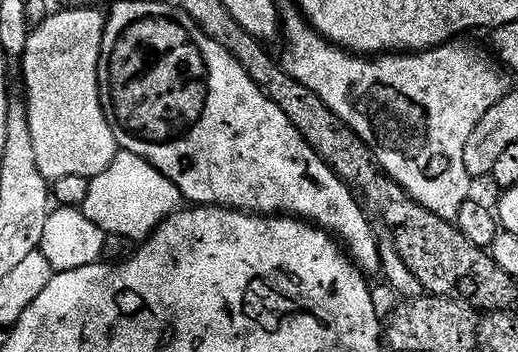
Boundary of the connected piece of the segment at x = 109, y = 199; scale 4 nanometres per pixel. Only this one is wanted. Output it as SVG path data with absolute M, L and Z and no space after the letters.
M119 151L105 171L91 180L89 204L94 205L94 221L102 225L103 234L124 235L141 243L163 221L183 208L184 198L164 174L152 167L152 163L140 159L140 155Z

